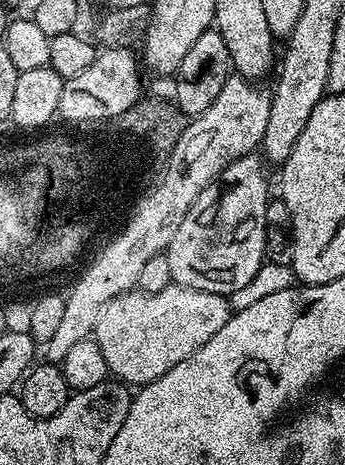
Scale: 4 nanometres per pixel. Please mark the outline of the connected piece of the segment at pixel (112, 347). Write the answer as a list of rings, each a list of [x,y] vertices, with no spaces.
[[[179,283],[158,289],[132,289],[101,309],[93,338],[105,357],[108,372],[116,380],[142,385],[153,382],[173,369],[177,361],[185,361],[185,357],[201,349],[232,314],[228,296],[218,291],[198,291]]]

